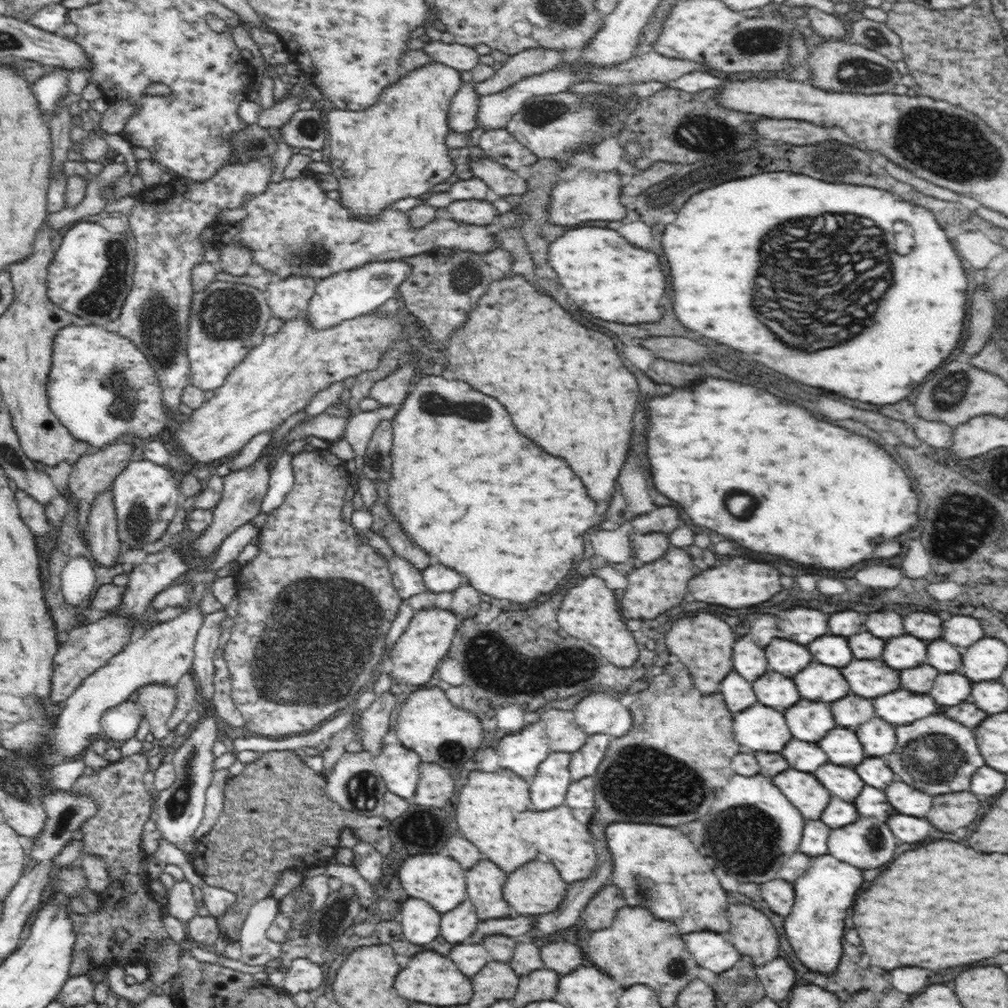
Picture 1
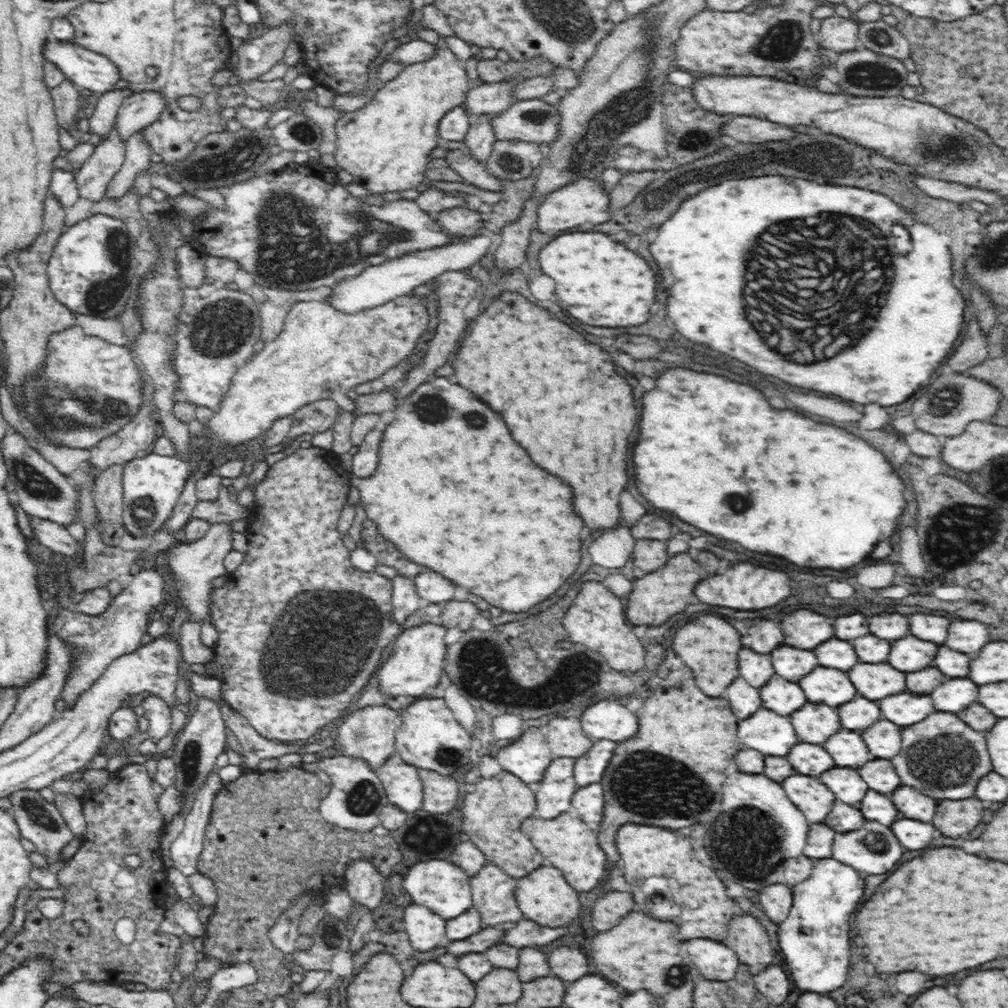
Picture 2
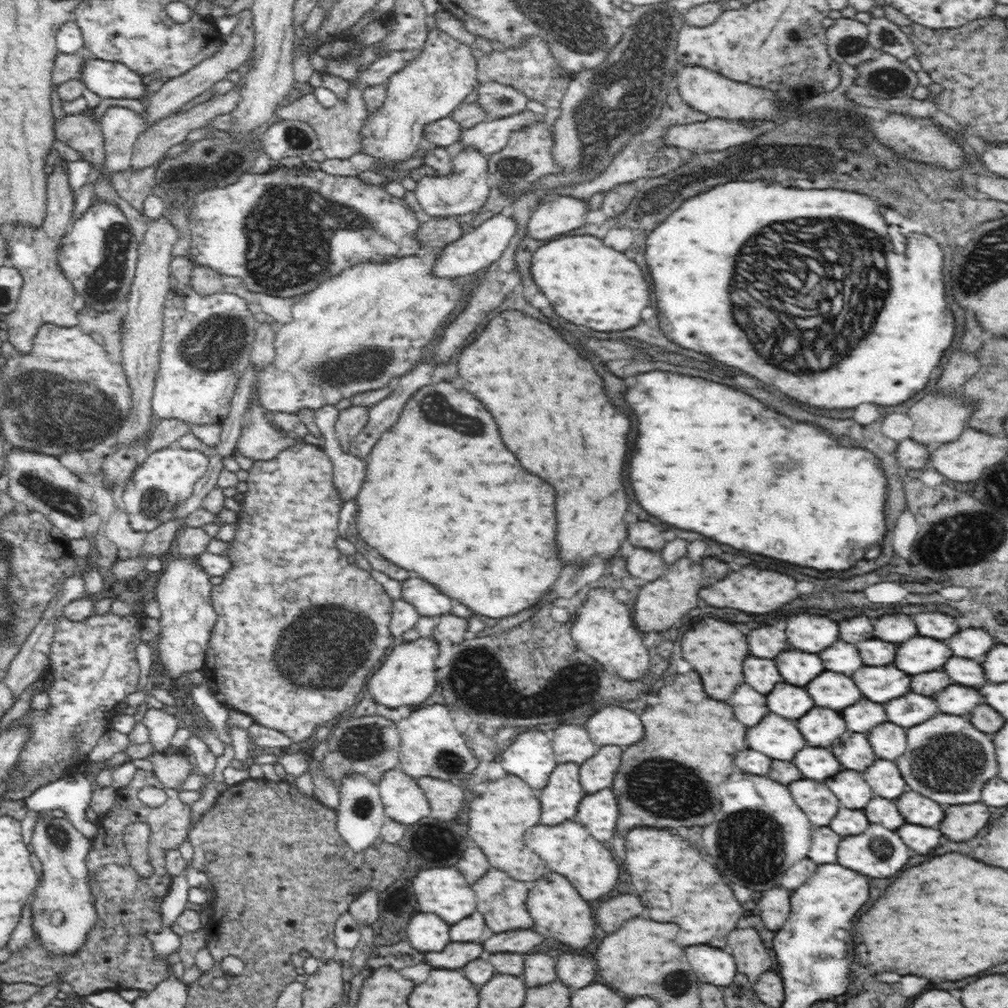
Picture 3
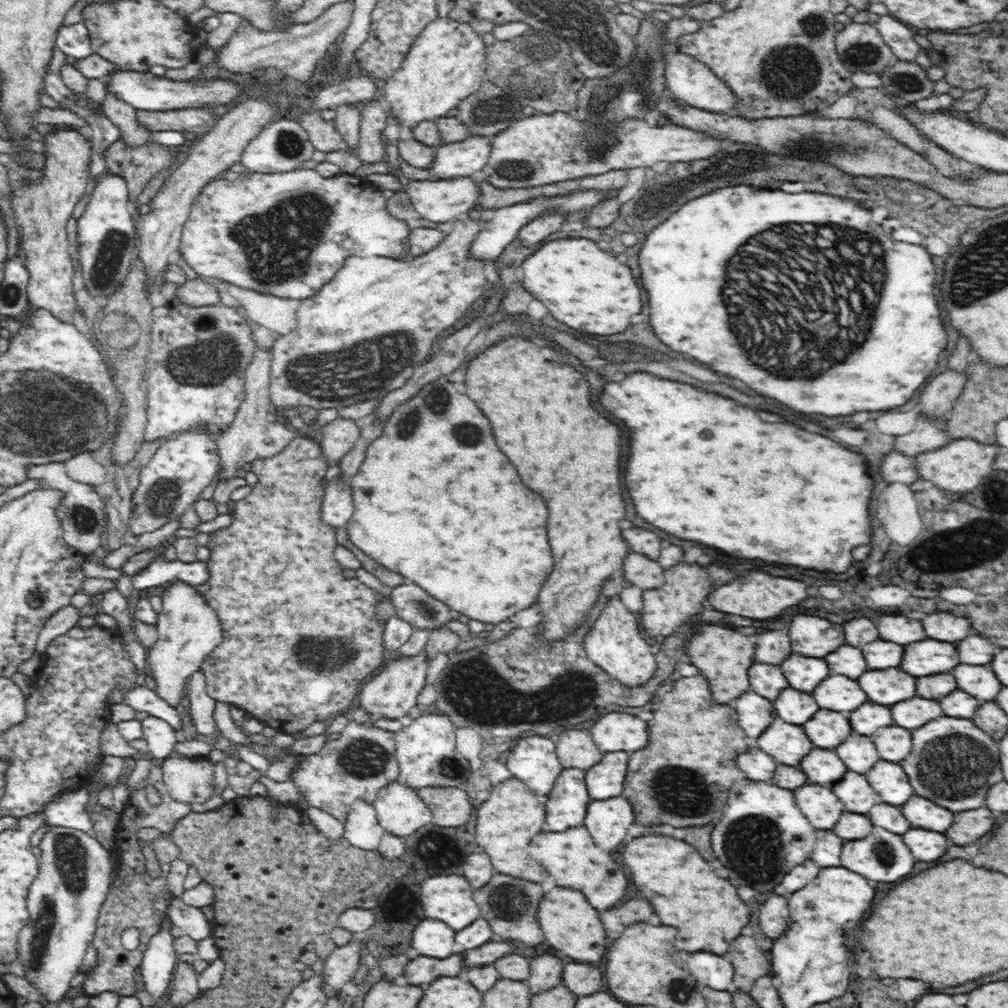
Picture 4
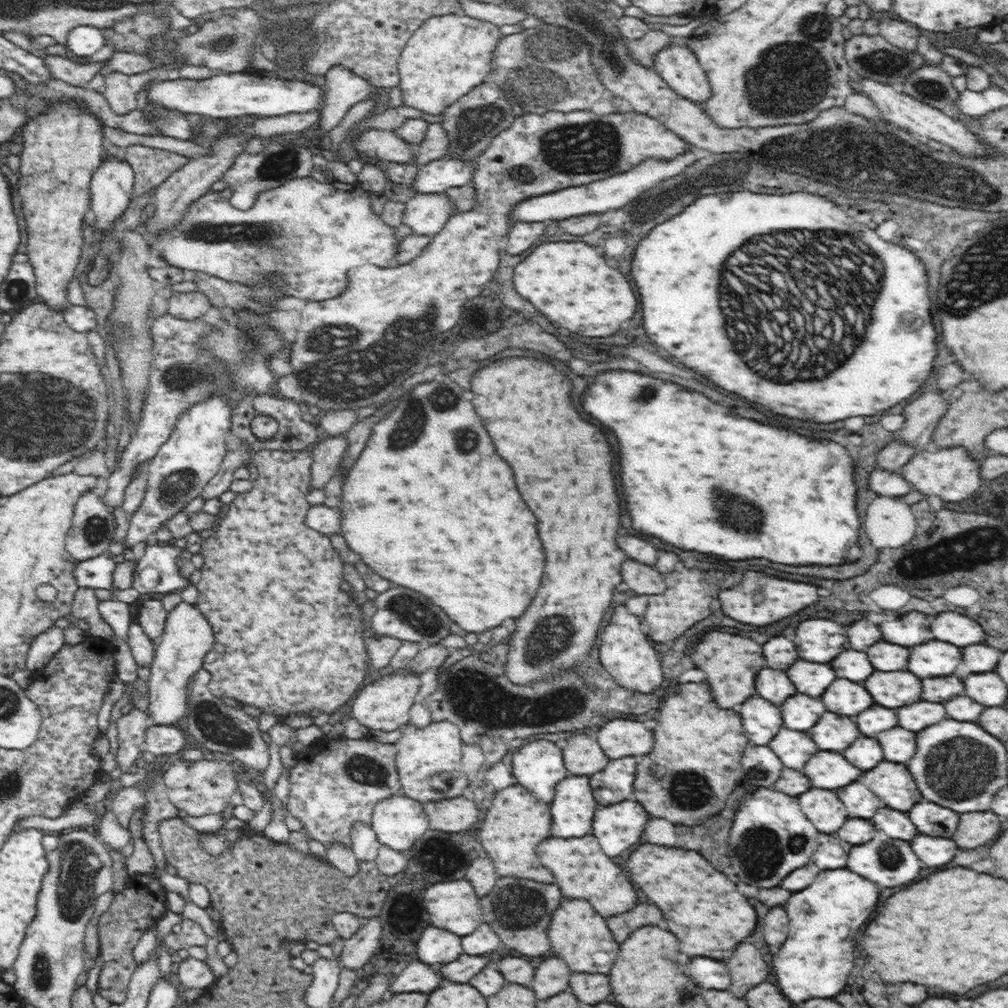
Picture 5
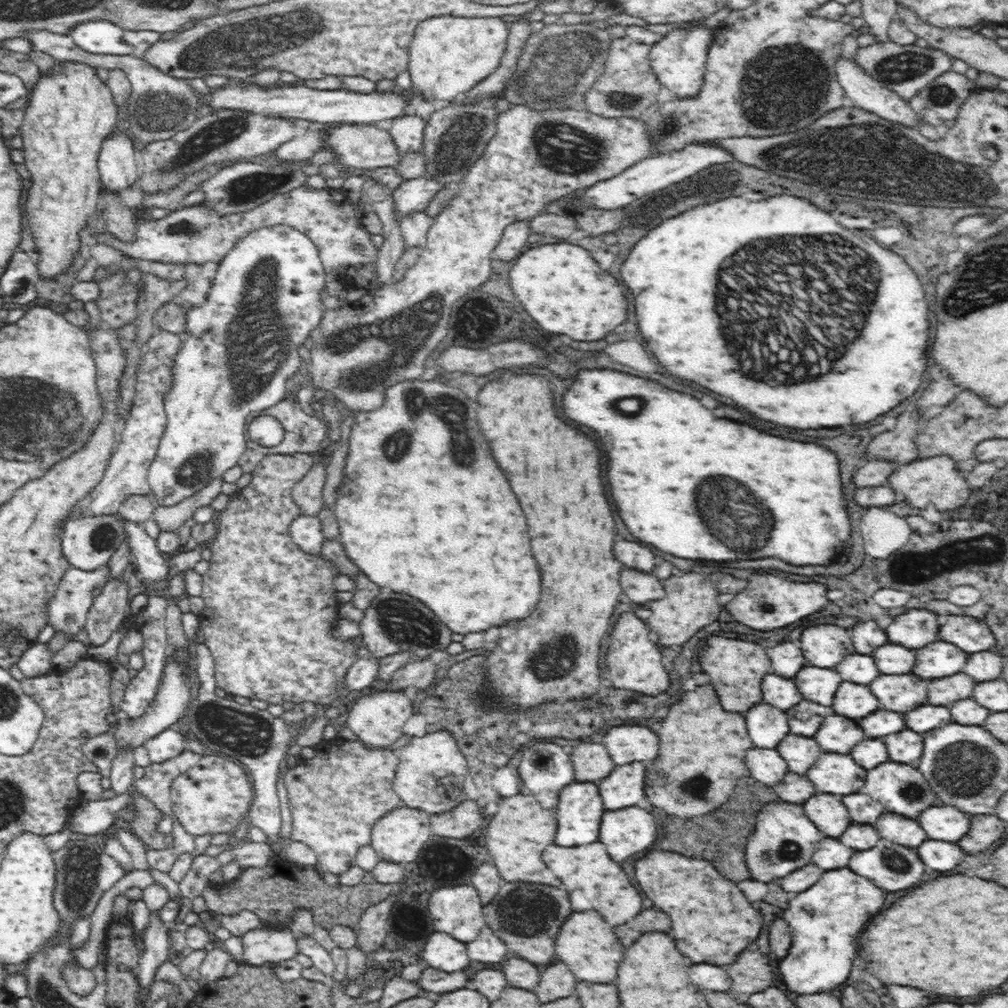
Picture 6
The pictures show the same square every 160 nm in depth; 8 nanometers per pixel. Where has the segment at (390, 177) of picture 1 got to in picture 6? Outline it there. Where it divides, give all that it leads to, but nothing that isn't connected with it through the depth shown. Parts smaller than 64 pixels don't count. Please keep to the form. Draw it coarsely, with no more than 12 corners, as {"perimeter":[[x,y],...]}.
{"perimeter":[[444,15],[408,50],[413,96],[460,99],[498,68],[508,24]]}

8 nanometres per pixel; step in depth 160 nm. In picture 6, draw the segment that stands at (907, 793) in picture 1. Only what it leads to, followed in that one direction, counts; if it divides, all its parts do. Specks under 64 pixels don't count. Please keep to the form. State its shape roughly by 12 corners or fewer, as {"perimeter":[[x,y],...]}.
{"perimeter":[[933,804],[918,816],[928,839],[958,842],[971,815]]}

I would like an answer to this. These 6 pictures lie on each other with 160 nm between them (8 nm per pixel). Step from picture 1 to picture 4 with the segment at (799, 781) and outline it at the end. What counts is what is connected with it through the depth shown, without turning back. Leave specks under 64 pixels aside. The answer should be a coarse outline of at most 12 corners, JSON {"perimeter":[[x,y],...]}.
{"perimeter":[[805,783],[794,791],[816,830],[830,830],[844,811],[827,785]]}

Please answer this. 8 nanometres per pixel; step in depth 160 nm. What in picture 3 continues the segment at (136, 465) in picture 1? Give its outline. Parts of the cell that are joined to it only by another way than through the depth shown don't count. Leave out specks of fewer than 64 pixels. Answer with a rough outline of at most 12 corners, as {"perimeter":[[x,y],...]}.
{"perimeter":[[168,446],[121,496],[132,530],[170,520],[206,474],[200,452]]}

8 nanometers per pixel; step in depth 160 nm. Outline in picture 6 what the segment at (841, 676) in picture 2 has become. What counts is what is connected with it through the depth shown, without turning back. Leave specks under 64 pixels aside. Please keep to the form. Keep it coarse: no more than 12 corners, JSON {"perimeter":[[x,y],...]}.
{"perimeter":[[868,685],[837,686],[830,708],[858,721],[878,710]]}

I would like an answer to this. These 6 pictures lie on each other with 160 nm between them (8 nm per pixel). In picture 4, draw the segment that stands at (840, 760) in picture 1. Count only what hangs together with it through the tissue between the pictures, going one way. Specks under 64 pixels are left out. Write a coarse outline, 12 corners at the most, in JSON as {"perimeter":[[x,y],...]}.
{"perimeter":[[851,734],[834,750],[865,774],[881,759],[868,736]]}

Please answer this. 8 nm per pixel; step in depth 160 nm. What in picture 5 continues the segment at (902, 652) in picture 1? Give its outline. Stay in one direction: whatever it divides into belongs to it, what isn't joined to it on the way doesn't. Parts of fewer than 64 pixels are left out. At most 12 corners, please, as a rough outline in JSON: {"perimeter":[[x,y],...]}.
{"perimeter":[[930,640],[912,646],[908,670],[918,678],[948,676],[960,648]]}

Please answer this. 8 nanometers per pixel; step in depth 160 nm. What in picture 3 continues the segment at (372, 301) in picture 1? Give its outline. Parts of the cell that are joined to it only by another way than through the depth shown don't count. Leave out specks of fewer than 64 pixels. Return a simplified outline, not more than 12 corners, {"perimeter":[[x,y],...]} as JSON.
{"perimeter":[[499,213],[444,246],[434,274],[485,270],[516,234]]}

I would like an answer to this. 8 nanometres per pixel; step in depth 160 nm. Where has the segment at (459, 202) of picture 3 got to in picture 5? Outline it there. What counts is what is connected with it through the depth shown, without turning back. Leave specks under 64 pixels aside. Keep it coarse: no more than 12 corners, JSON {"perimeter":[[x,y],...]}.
{"perimeter":[[416,193],[403,223],[432,236],[458,212],[445,193]]}

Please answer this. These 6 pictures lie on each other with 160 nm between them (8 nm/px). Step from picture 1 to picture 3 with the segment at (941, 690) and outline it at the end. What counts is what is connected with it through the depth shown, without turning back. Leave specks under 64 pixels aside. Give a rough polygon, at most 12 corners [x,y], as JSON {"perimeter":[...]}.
{"perimeter":[[952,684],[934,696],[944,714],[972,712],[984,704],[974,688]]}

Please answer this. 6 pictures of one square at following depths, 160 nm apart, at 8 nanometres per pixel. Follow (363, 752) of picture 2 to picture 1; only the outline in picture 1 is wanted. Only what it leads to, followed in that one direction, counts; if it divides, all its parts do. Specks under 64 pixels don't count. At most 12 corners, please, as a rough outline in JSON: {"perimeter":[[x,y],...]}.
{"perimeter":[[387,690],[361,711],[363,750],[380,752],[396,694]]}

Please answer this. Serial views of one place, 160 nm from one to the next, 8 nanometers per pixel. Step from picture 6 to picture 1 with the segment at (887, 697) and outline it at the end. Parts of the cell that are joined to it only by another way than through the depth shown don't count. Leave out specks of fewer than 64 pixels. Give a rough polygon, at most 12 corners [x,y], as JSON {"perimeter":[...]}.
{"perimeter":[[882,660],[840,668],[854,694],[876,698],[900,688]]}

